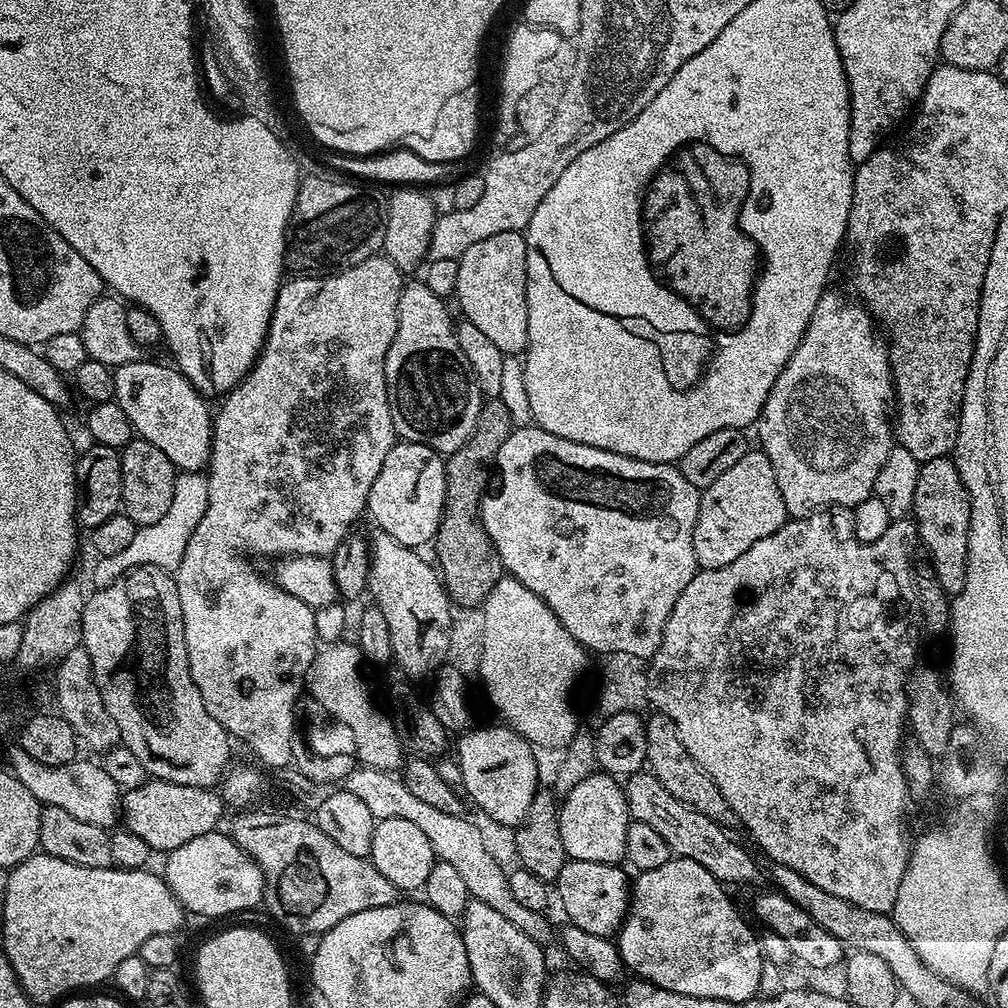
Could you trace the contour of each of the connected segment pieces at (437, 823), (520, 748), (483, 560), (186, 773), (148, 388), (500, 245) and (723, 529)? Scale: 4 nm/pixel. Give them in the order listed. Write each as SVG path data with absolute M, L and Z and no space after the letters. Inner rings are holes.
M357 766L346 781L346 791L355 794L365 806L370 810L370 814L376 820L385 820L386 818L403 818L413 826L418 826L422 834L430 842L437 860L450 862L454 870L458 870L458 875L466 884L466 890L469 897L478 902L484 902L493 910L522 930L523 934L532 938L534 942L548 946L552 940L552 928L548 925L547 915L544 912L535 912L522 906L514 894L510 894L510 882L508 873L504 872L502 866L487 853L485 846L481 841L481 835L478 834L478 827L465 815L454 816L445 814L435 806L429 806L427 802L422 802L410 790L406 790L403 779L392 772L383 772L377 768L365 768Z
M509 726L502 728L476 728L465 731L456 744L454 759L462 772L462 792L475 807L481 808L494 819L495 822L505 824L507 828L515 829L526 818L530 809L530 802L534 801L537 789L541 787L536 769L536 752L528 741Z
M499 398L485 399L481 403L474 430L463 446L447 457L444 466L446 494L434 541L437 560L435 563L444 587L456 606L474 608L483 605L490 590L494 590L500 577L505 575L504 564L498 558L498 550L490 534L486 534L486 526L480 517L480 503L489 491L490 469L498 450L502 450L502 442L506 442L513 427L510 410L506 410L503 402Z
M142 566L130 568L124 575L110 582L110 586L97 588L89 595L86 610L82 614L82 647L90 654L92 663L92 677L98 686L98 694L102 694L102 702L106 702L106 710L110 718L114 718L114 726L118 726L119 743L130 750L135 758L145 767L147 775L154 780L165 780L168 783L177 783L178 786L202 787L215 789L221 783L222 777L233 759L230 737L228 732L206 710L202 702L202 694L198 694L198 686L190 674L190 662L186 654L184 641L184 623L182 622L182 602L178 602L178 586L173 573L163 568Z
M141 358L115 368L115 401L132 423L133 433L139 439L158 446L177 470L200 470L212 459L214 416L210 408L208 412L209 401L201 396L179 368L168 364L155 364Z
M507 232L474 242L474 246L459 258L454 300L464 311L463 319L474 322L505 356L520 356L528 346L527 253L524 232Z
M750 450L718 482L703 489L698 522L694 526L696 563L701 569L726 566L734 558L742 558L754 542L762 542L762 538L774 534L788 519L786 502L782 502L782 490L778 490L770 458L763 450Z

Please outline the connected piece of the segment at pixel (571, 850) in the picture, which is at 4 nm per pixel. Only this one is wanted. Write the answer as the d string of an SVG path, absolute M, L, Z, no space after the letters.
M596 770L574 786L559 805L560 836L565 857L582 862L619 865L625 859L628 803L617 777Z

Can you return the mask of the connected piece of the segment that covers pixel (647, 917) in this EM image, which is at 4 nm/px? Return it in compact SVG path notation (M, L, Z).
M676 856L668 860L666 866L658 866L655 870L639 873L631 885L628 915L618 931L618 947L623 967L628 972L632 971L632 974L641 980L648 980L651 984L656 984L666 990L674 990L674 994L690 994L694 998L722 998L726 1002L746 1002L757 999L762 982L762 966L765 962L764 956L760 952L760 942L757 933L755 931L752 933L751 926L740 917L735 902L724 892L727 892L725 885L721 884L718 878L714 878L714 874L710 874L710 870L706 870L706 866L698 866L698 862L690 862L690 858Z

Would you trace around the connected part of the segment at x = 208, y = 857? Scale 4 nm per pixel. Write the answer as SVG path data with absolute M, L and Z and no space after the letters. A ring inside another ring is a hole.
M220 830L200 834L169 851L162 879L185 913L196 916L232 916L247 908L260 908L264 899L264 875L252 857Z

